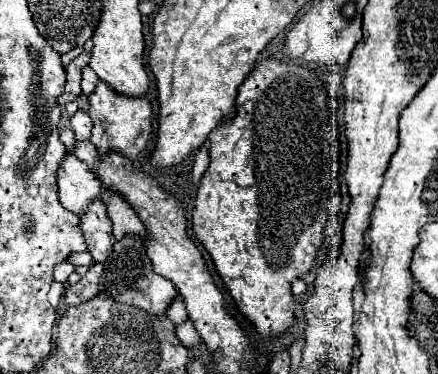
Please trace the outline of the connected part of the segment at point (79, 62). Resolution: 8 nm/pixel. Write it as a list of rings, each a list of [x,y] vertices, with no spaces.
[[[84,52],[84,54],[80,54],[80,56],[76,56],[68,66],[66,66],[66,84],[64,84],[64,94],[60,94],[58,98],[56,98],[56,102],[60,104],[60,106],[64,106],[64,104],[68,104],[68,102],[72,102],[72,100],[76,100],[78,96],[80,96],[80,70],[88,64],[88,60],[90,60],[90,54],[88,52]]]

